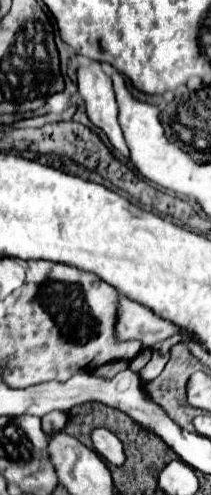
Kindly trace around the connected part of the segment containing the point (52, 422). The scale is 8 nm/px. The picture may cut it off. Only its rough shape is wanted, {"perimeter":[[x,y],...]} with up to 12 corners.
{"perimeter":[[50,412],[42,418],[42,430],[62,432],[66,416],[62,412]]}

